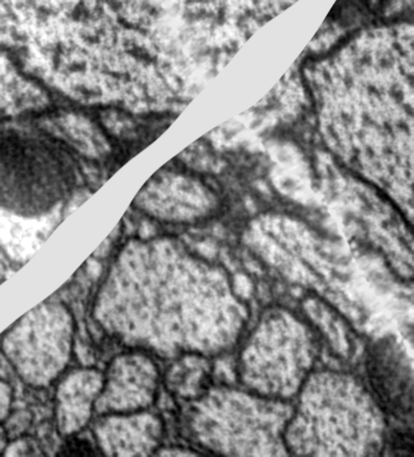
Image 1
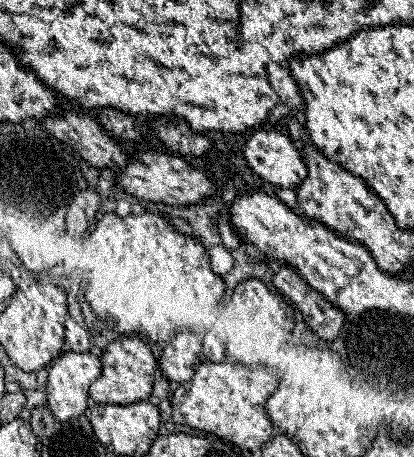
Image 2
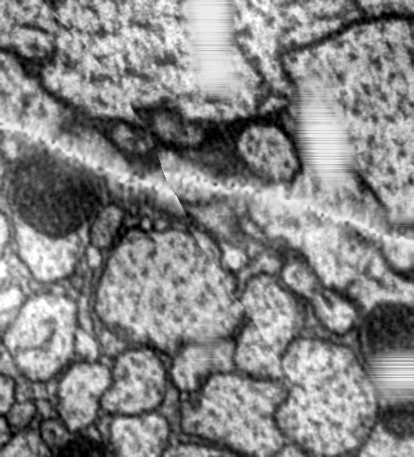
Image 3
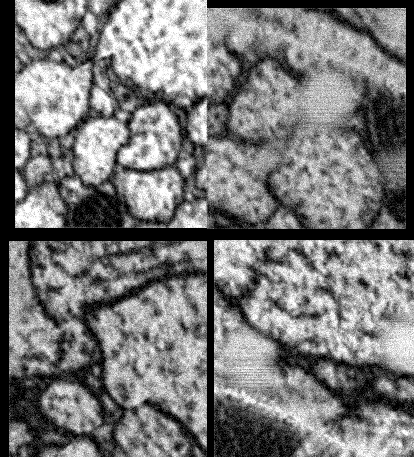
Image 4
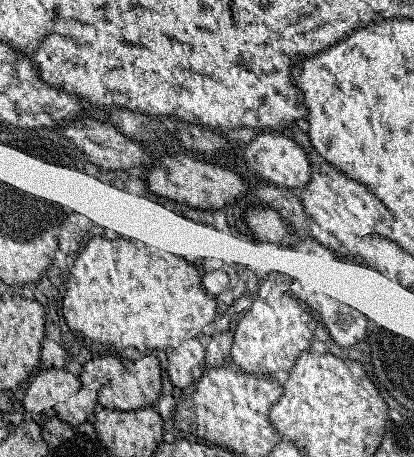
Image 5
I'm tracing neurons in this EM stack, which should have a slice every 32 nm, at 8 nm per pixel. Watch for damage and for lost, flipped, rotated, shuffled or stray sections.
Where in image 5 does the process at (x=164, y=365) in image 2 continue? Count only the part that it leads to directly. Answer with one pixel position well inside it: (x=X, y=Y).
(x=187, y=362)

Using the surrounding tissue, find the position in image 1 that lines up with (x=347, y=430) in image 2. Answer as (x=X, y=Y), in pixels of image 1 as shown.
(x=356, y=449)

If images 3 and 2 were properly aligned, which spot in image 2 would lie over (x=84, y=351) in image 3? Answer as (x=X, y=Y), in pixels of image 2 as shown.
(x=76, y=342)

